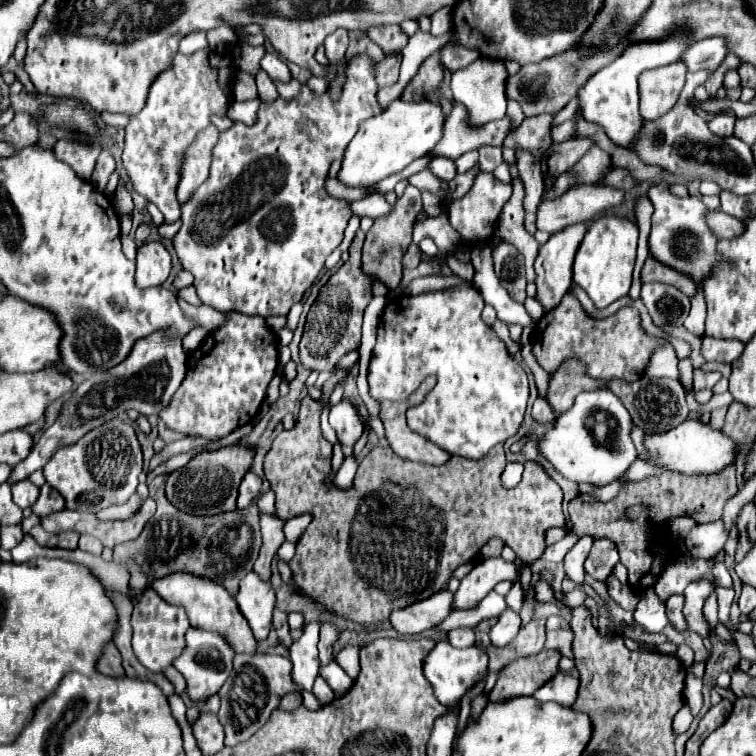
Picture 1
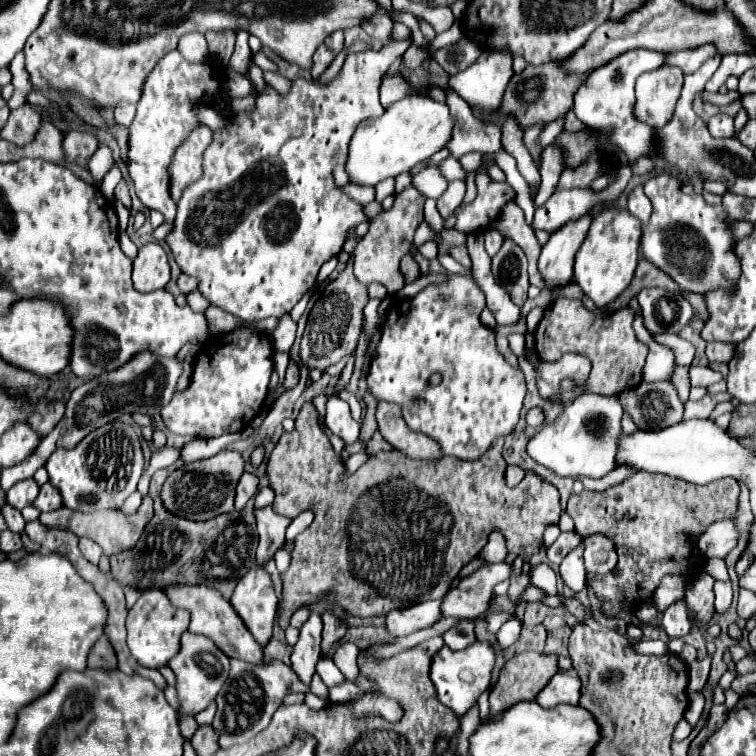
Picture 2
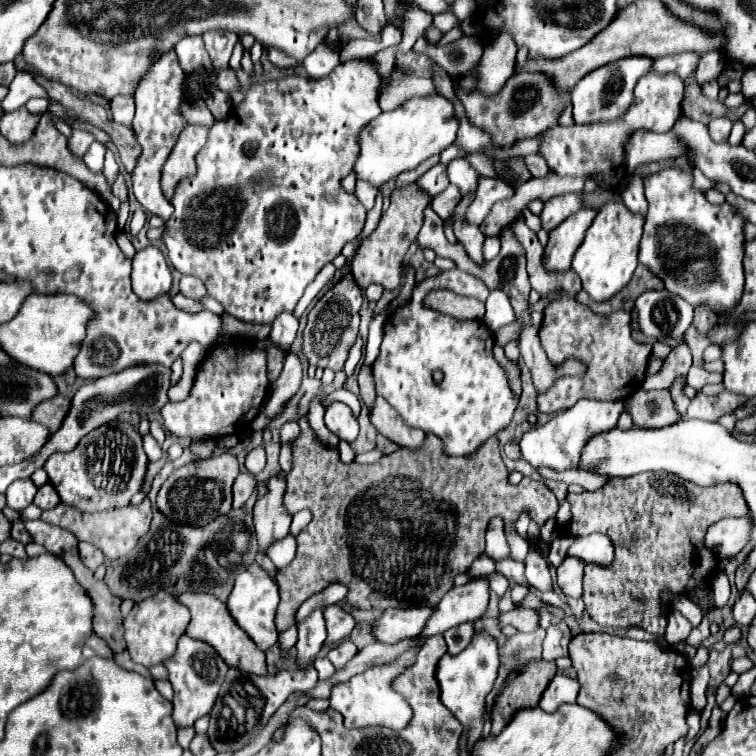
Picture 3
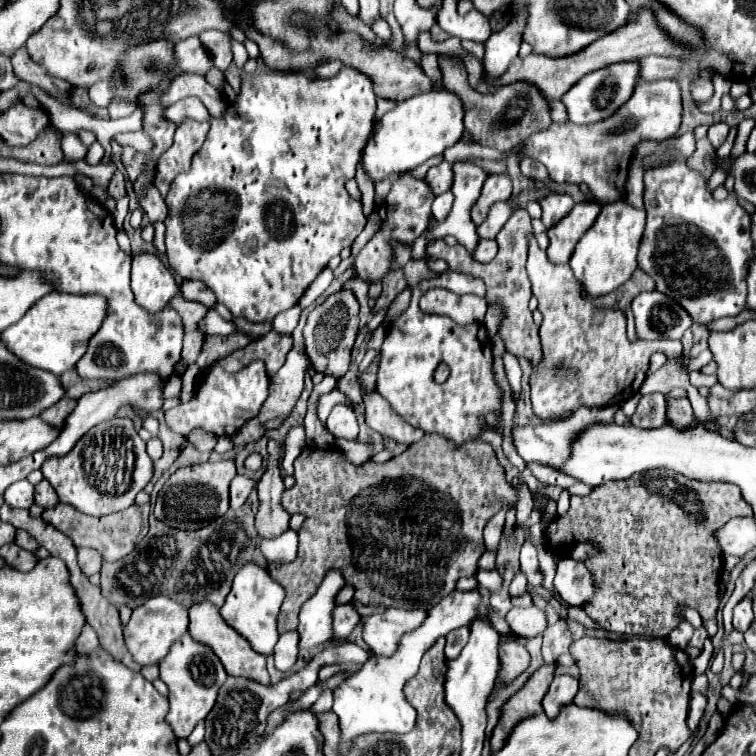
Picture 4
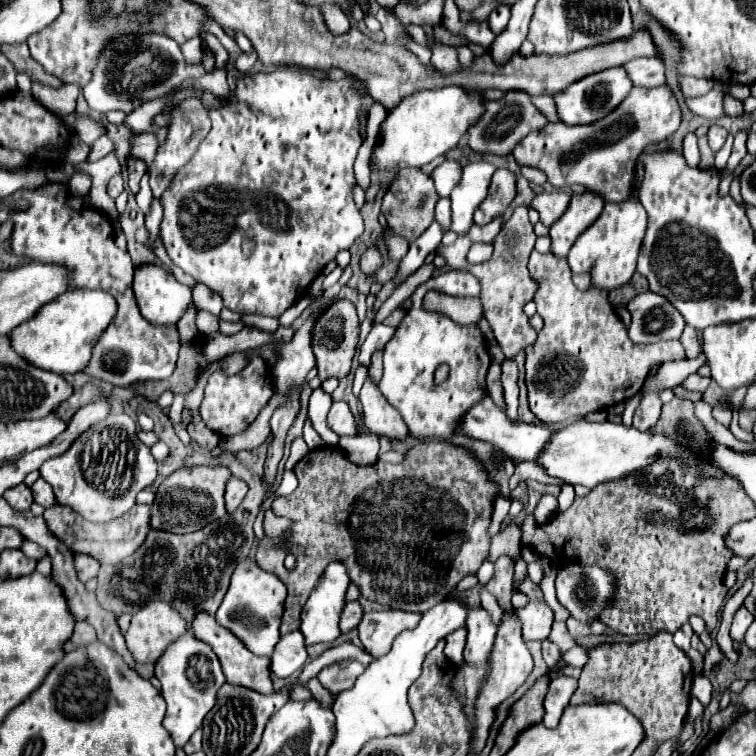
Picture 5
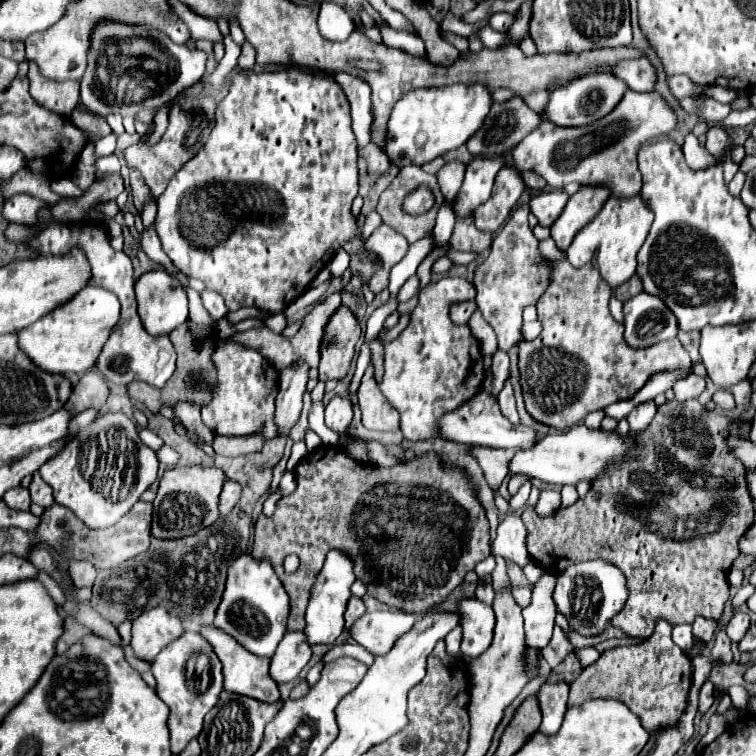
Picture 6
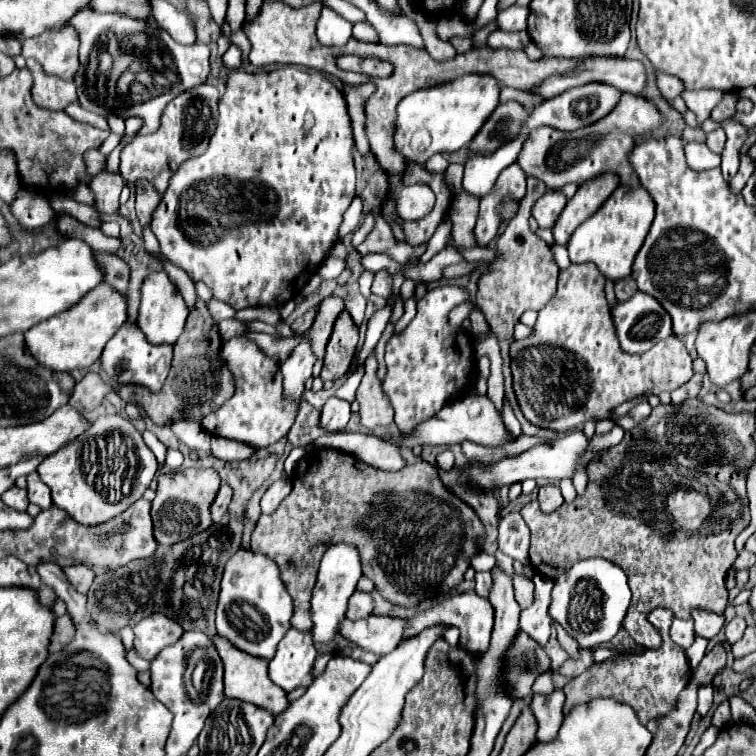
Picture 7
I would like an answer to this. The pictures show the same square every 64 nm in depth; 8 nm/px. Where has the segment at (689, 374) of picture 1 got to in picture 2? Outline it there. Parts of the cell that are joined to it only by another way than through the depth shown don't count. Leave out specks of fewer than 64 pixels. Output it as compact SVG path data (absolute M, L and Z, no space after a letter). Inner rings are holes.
M678 366L674 370L674 376L672 376L672 382L674 386L678 388L678 394L682 398L682 402L688 400L688 394L690 394L690 378L688 378L688 366Z

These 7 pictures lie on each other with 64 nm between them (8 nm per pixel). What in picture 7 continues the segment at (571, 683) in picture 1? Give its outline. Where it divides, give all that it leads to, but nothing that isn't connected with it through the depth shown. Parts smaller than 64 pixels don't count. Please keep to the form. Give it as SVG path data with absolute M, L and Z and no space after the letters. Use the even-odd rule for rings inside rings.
M556 688L552 694L534 694L530 706L538 718L536 738L540 742L550 742L556 738L564 720L564 712L562 712L564 700L566 696L564 696L564 690L560 688Z

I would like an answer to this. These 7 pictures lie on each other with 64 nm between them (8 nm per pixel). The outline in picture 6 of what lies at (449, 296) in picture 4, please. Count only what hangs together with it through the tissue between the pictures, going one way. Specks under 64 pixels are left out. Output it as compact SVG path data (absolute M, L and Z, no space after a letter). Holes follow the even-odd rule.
M464 300L464 302L450 304L450 318L452 318L454 324L468 324L468 320L474 312L476 312L476 302L474 300Z

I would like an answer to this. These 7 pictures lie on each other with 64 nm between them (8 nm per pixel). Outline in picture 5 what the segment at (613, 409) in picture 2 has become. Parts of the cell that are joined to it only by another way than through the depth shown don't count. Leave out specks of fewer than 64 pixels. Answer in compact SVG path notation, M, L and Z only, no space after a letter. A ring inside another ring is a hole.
M482 400L478 406L474 406L462 422L462 432L478 438L478 440L486 440L498 448L502 448L510 458L514 460L536 460L536 456L540 456L540 452L544 452L544 448L548 446L548 440L554 436L552 428L546 426L536 426L536 424L518 424L518 422L510 422L500 408L490 400Z

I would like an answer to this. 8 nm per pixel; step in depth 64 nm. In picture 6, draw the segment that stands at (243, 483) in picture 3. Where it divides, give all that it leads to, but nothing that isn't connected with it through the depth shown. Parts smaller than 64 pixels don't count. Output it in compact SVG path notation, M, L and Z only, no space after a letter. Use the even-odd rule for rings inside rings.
M226 480L224 490L220 494L220 516L228 516L230 510L236 506L236 502L240 500L242 494L242 486L236 480Z

